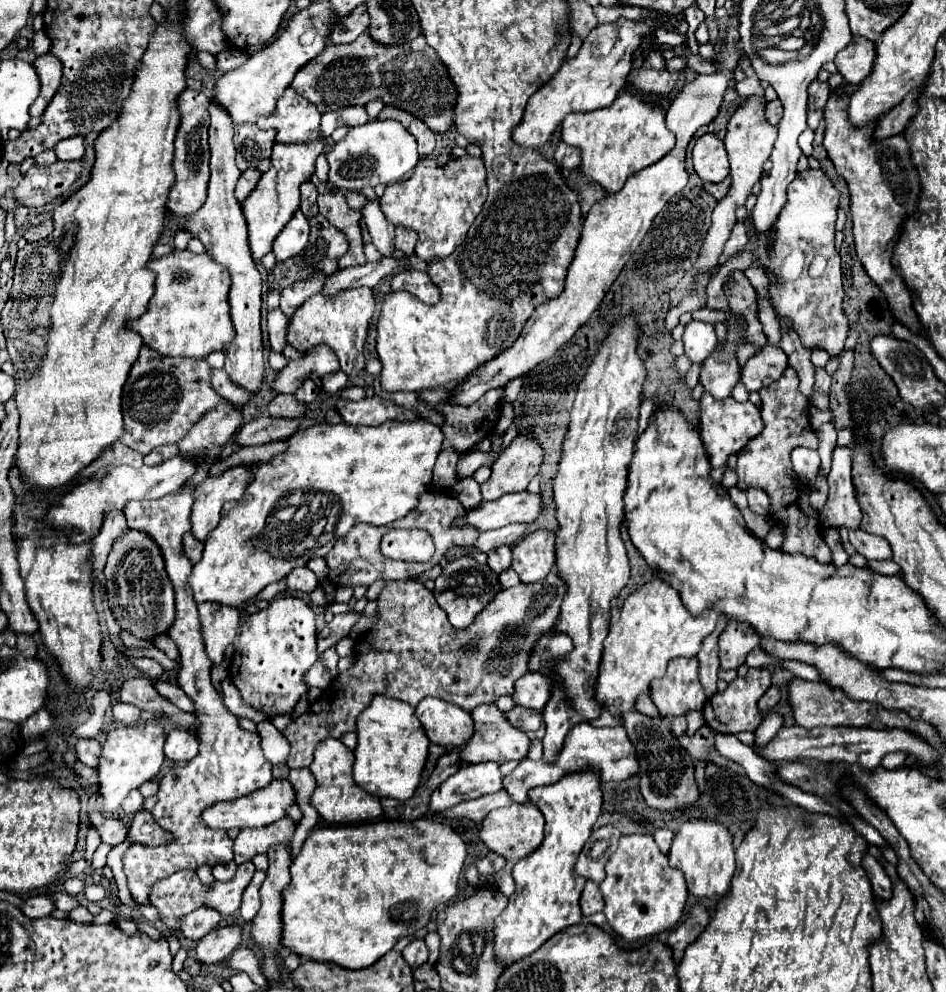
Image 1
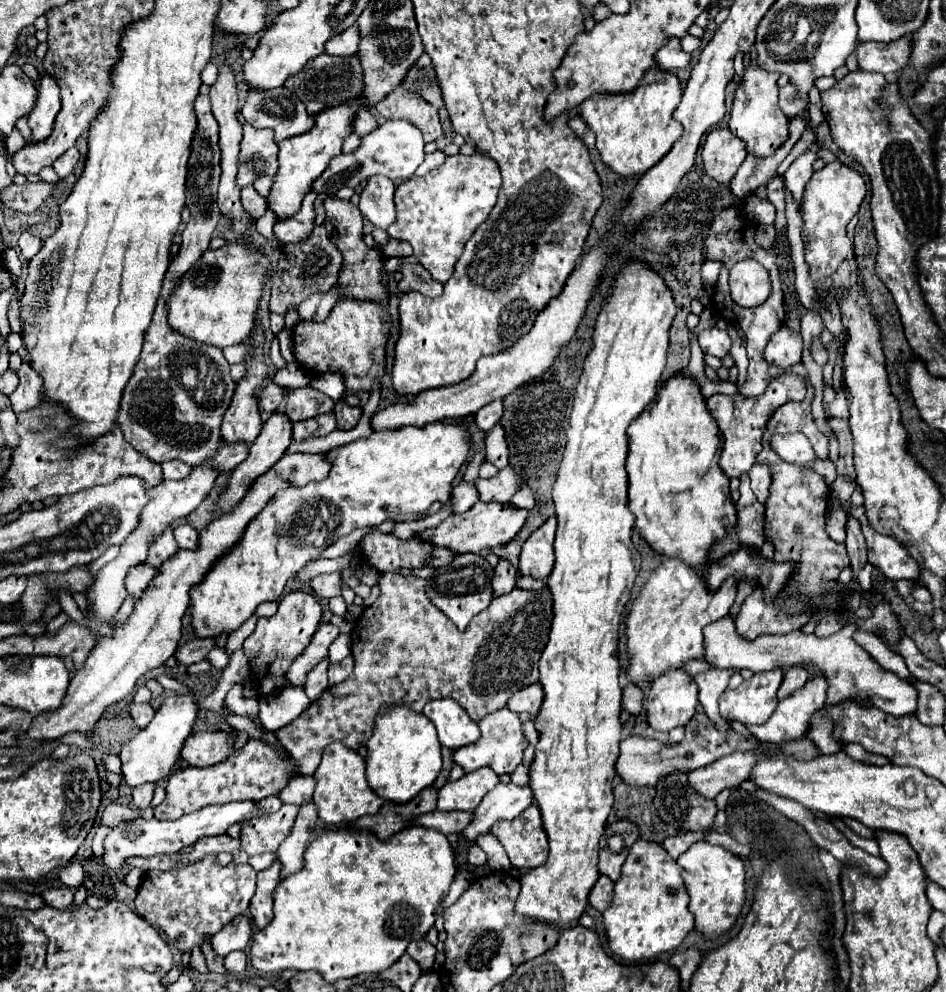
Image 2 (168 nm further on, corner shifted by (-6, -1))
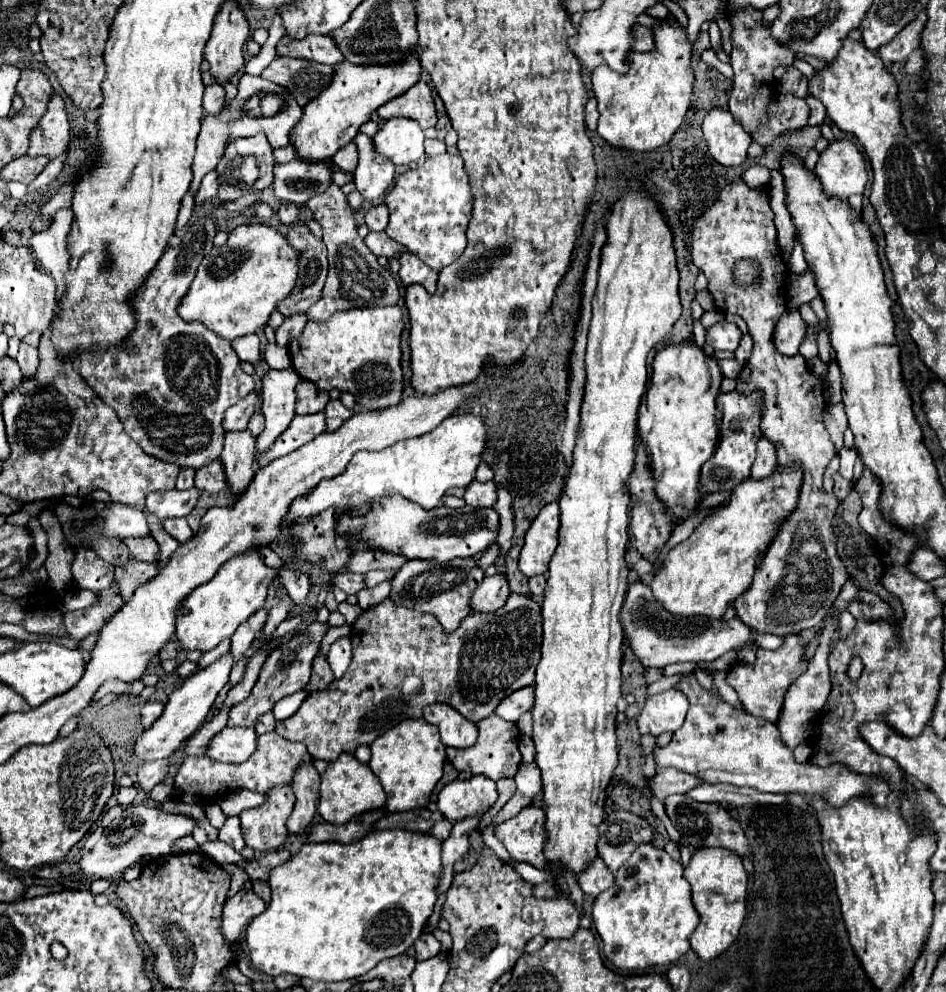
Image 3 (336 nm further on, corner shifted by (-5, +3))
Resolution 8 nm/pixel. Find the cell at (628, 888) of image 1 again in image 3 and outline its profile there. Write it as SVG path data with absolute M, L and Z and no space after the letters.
M641 844L627 864L615 872L615 886L601 892L593 904L593 922L603 940L603 952L607 960L619 970L643 972L649 966L675 964L683 954L689 952L687 936L697 928L699 914L691 902L691 888L683 878L683 866L675 862L665 850L653 844Z

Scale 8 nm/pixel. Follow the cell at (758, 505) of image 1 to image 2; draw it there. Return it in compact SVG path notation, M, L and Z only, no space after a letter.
M754 464L748 474L750 474L750 480L752 480L752 492L756 494L758 502L764 504L768 500L768 486L770 486L768 466L766 464Z

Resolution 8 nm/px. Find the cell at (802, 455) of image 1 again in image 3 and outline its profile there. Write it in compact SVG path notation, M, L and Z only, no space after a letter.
M835 474L833 476L833 480L835 480L835 496L839 498L839 500L843 500L847 494L849 494L849 488L851 488L851 482L847 482L845 478L841 478L839 474Z

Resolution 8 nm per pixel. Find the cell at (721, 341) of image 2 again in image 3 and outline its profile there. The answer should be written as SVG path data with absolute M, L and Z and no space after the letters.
M717 322L707 330L707 344L713 350L737 350L739 340L741 340L741 330L733 322Z

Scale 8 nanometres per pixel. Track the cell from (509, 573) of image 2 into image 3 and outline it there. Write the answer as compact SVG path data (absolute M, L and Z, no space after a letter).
M495 574L491 578L483 578L471 596L473 612L495 612L505 604L509 596L509 582L505 576Z

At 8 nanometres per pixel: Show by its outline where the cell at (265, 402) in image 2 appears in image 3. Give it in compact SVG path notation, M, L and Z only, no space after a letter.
M253 392L253 394L247 396L245 400L239 400L239 404L233 404L233 406L225 412L223 430L225 430L225 432L239 432L239 430L245 430L249 418L251 418L253 412L255 412L257 400L259 400L259 394Z

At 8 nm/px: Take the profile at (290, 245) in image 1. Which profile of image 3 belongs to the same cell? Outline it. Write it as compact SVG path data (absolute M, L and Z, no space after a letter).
M283 202L279 206L279 210L277 210L277 216L279 216L279 220L283 224L293 224L295 218L297 218L297 214L299 214L299 208L295 204L291 204L291 202Z

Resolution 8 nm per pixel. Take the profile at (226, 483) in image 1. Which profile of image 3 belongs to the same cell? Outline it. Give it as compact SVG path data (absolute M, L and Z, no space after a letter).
M293 368L269 370L263 376L261 398L265 414L265 430L257 438L257 450L267 450L291 424L295 416L295 386L301 376Z

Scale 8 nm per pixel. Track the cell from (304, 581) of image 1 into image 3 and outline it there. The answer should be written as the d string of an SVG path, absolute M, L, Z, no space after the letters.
M361 574L351 576L333 576L333 582L337 588L341 588L345 594L359 594L365 588L365 578Z

